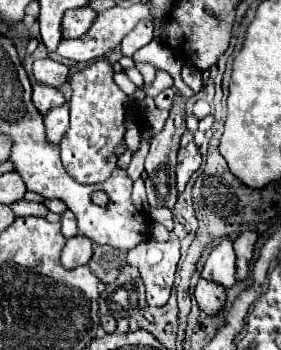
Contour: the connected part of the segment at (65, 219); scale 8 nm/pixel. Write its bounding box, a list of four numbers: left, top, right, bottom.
[62,210,78,238]

